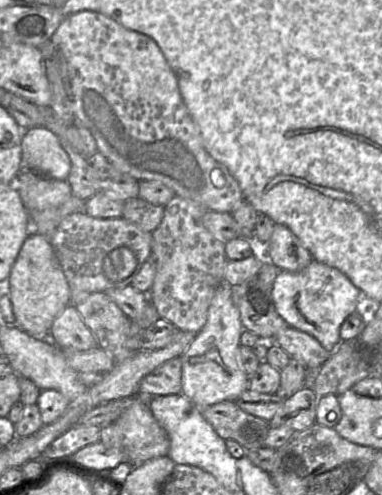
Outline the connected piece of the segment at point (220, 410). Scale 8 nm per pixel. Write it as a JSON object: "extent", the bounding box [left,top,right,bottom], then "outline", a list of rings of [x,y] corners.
{"extent":[200,401,269,452],"outline":[[[234,401],[202,407],[200,413],[221,438],[237,441],[246,452],[264,446],[269,422],[244,412]]]}

